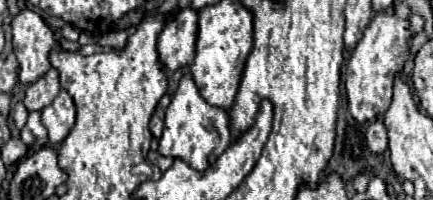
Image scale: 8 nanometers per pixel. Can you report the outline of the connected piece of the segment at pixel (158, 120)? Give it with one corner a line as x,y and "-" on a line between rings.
158,107
150,119
150,131
156,139
162,135
162,127
164,127
164,111

